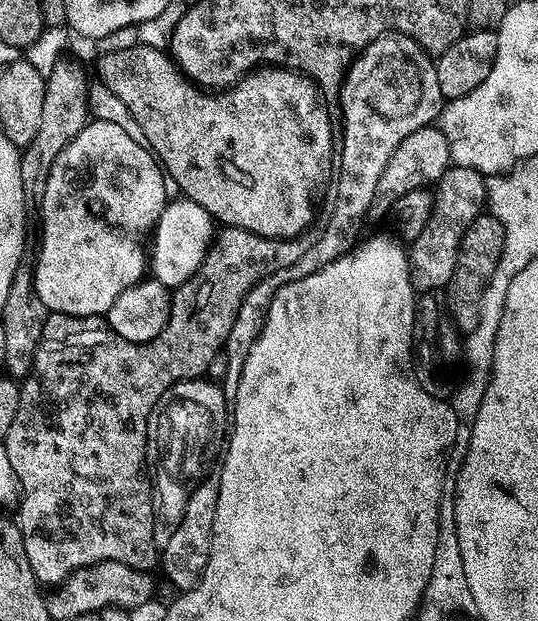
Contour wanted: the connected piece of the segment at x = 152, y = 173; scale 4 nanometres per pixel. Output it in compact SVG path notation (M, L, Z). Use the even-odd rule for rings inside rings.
M89 121L80 129L78 136L74 136L74 140L70 140L70 144L66 144L66 148L62 148L58 160L54 160L54 168L50 168L50 180L46 180L46 196L42 196L42 204L38 207L40 222L44 225L44 235L40 238L40 251L34 254L36 291L38 300L42 300L46 309L54 314L69 314L79 318L104 316L107 315L110 304L114 304L114 300L118 300L118 296L122 296L122 292L126 292L126 288L136 285L145 277L146 243L155 231L156 221L160 218L160 214L164 211L170 198L170 195L164 191L164 178L166 182L165 171L151 149L147 145L138 144L125 129L114 123Z

